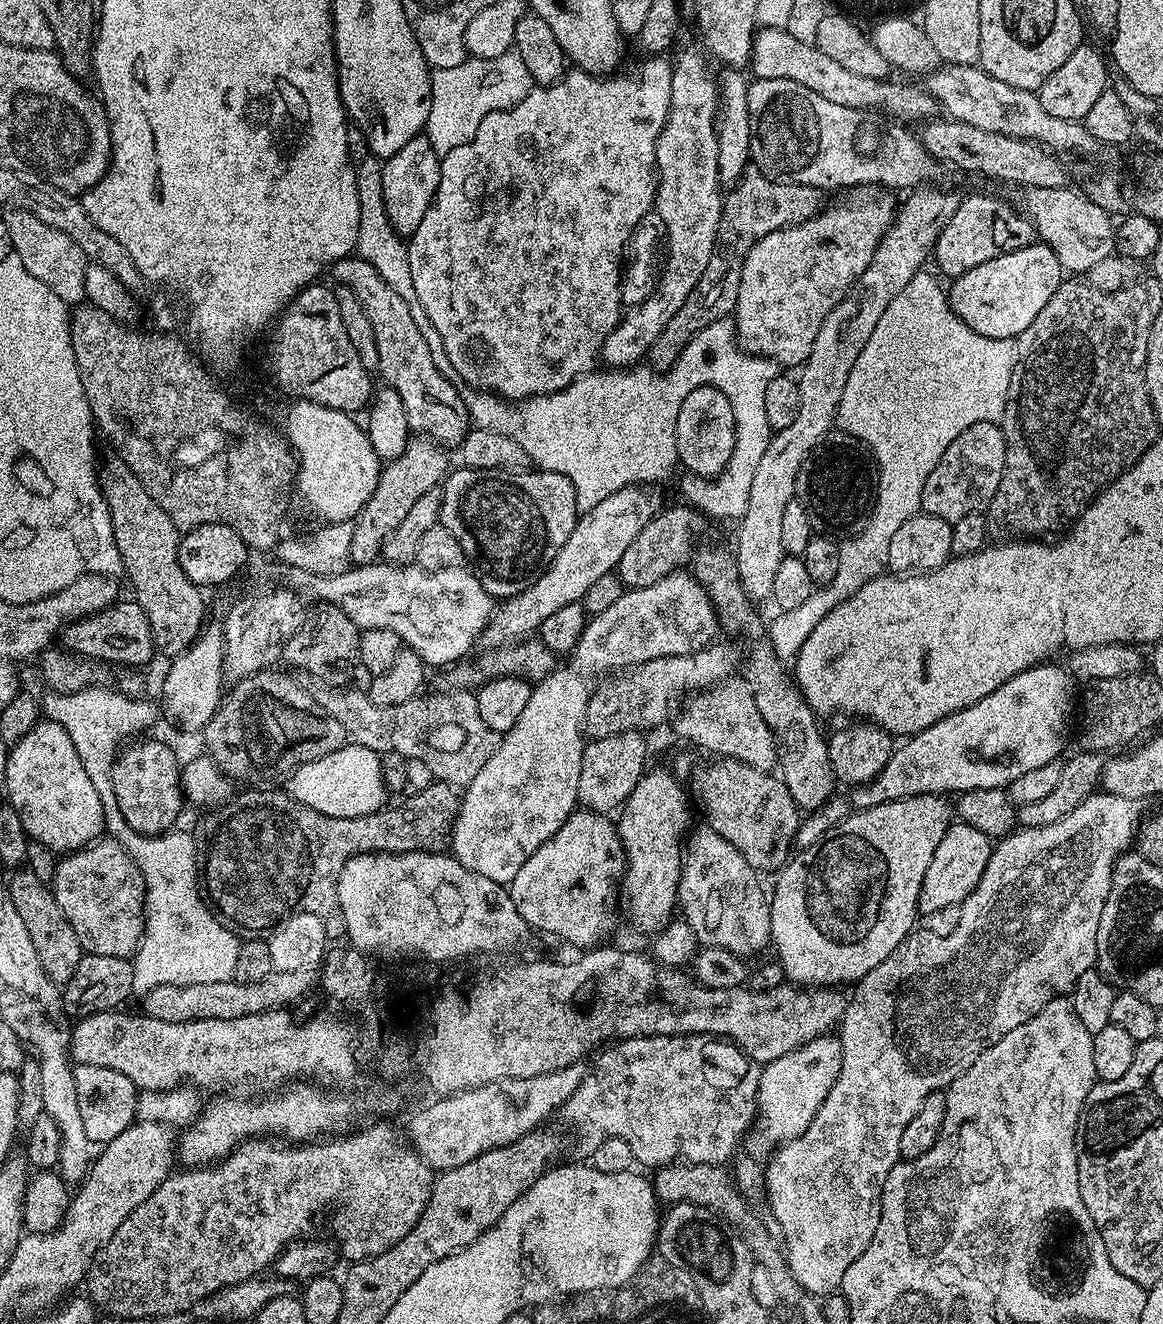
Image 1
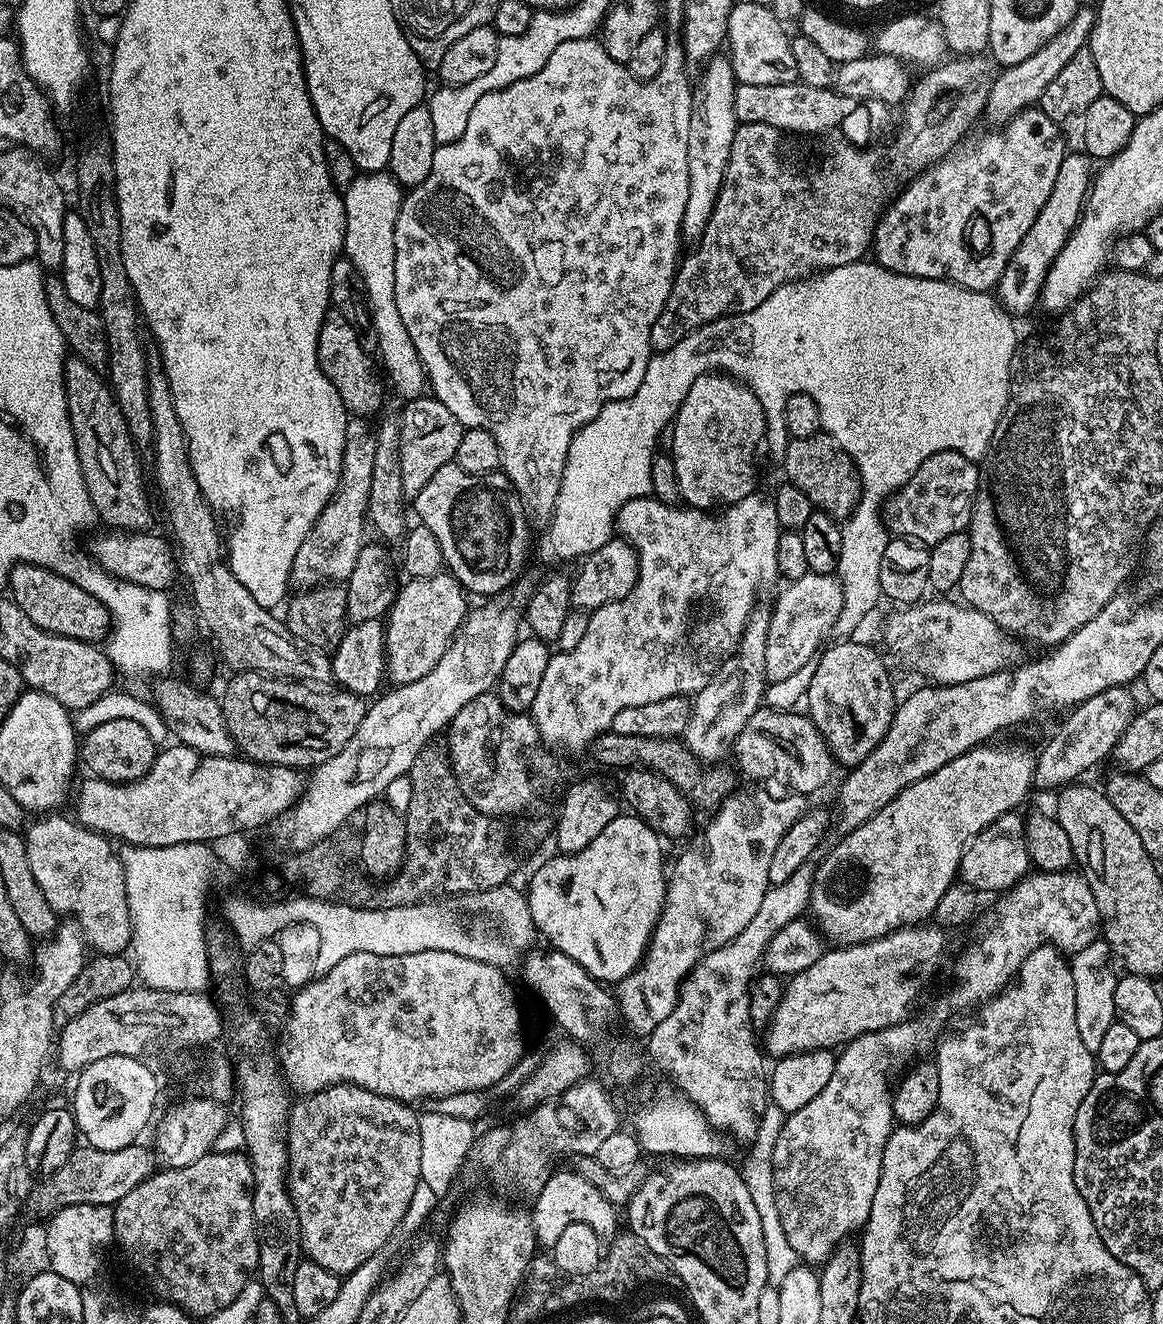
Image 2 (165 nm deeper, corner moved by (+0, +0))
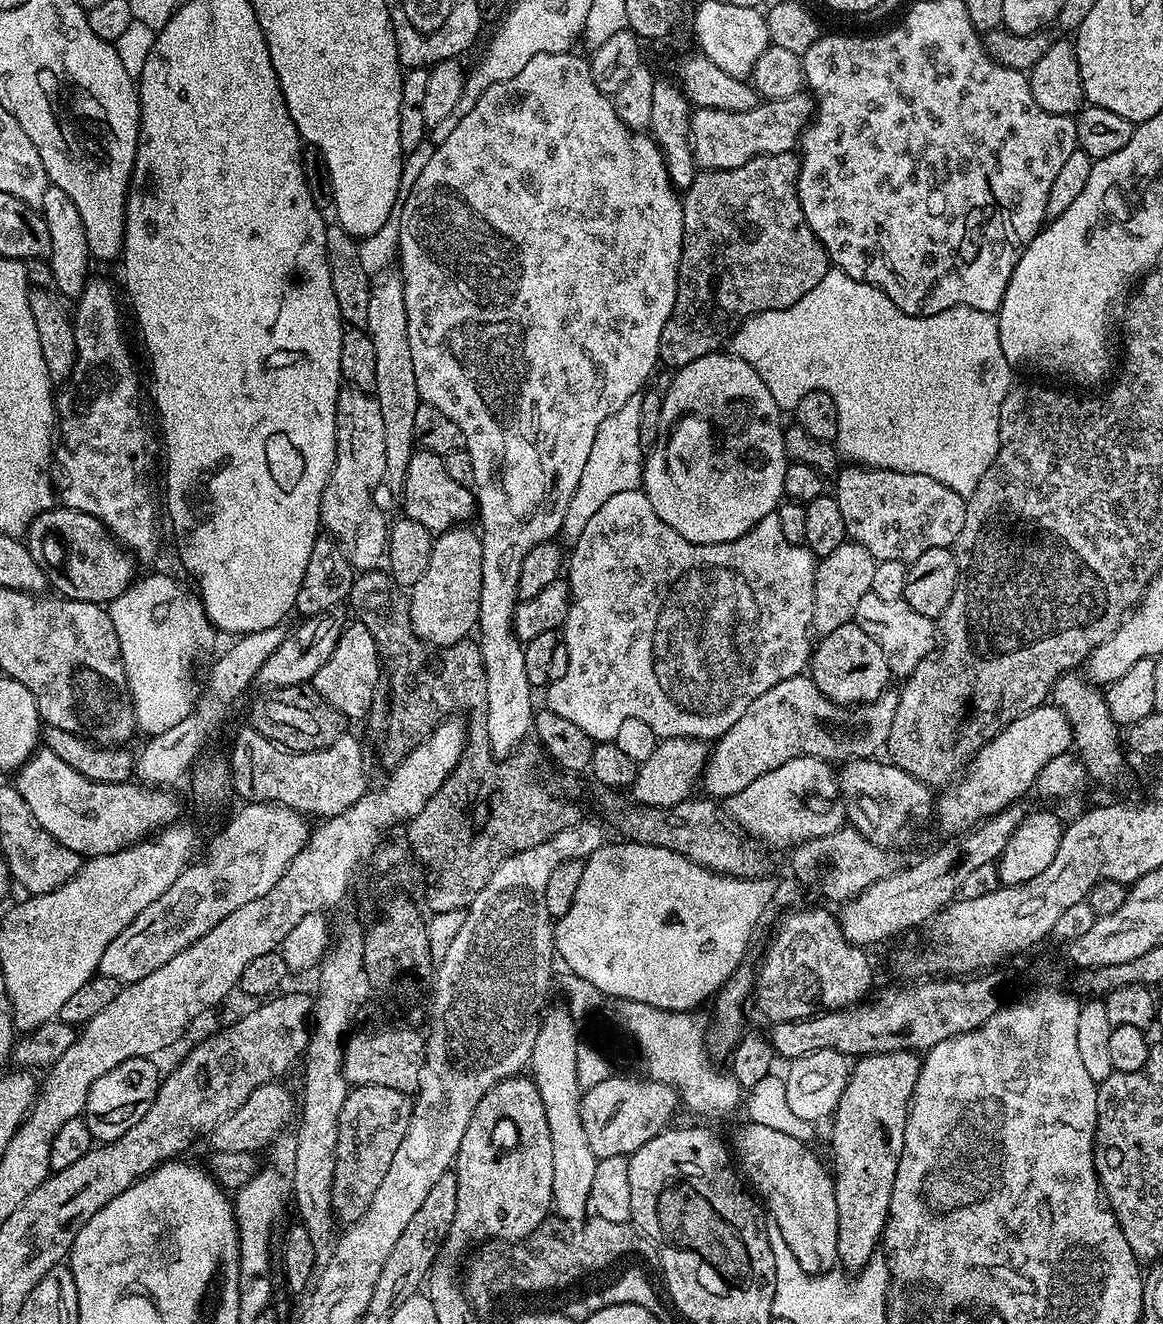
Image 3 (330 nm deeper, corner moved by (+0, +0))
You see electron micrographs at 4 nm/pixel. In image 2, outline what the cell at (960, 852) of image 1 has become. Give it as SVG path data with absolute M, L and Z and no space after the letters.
M1015 811L1002 814L993 824L989 824L987 828L976 835L976 837L968 843L962 858L960 859L959 879L967 884L970 888L975 888L977 893L996 892L995 894L1003 894L1018 883L1023 876L1029 875L1030 872L1030 855L1028 853L1028 839L1024 837L1024 820L1016 817Z

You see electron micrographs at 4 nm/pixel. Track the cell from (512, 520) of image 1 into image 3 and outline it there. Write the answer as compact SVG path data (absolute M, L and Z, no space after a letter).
M416 450L406 466L406 480L402 497L403 515L409 516L414 522L422 522L426 530L433 534L446 531L447 528L463 525L473 519L477 511L476 497L473 489L467 484L454 482L450 474L446 474L444 457L436 450Z

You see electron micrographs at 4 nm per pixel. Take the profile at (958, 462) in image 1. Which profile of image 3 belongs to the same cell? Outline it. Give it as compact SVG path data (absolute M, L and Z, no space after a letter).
M867 466L844 467L835 473L834 495L838 502L838 510L842 510L842 522L846 522L848 540L851 543L860 544L876 561L911 562L922 558L922 554L926 554L926 550L952 548L958 534L962 534L962 526L966 522L965 497L950 490L950 486L946 486L942 481L917 472L899 472L898 470Z

